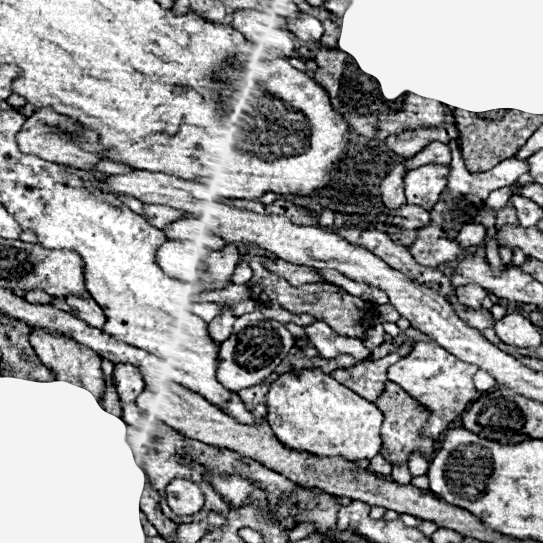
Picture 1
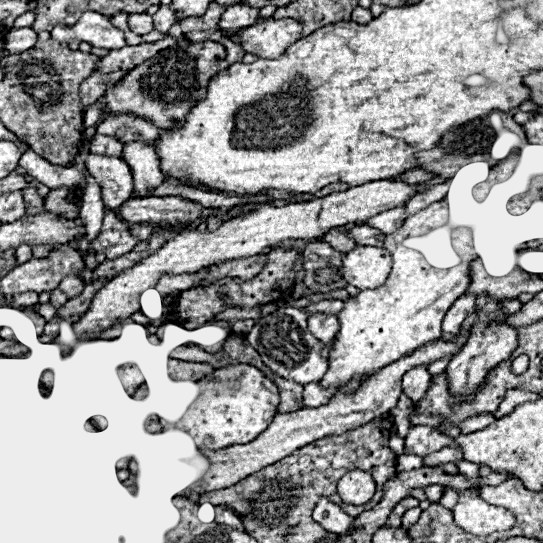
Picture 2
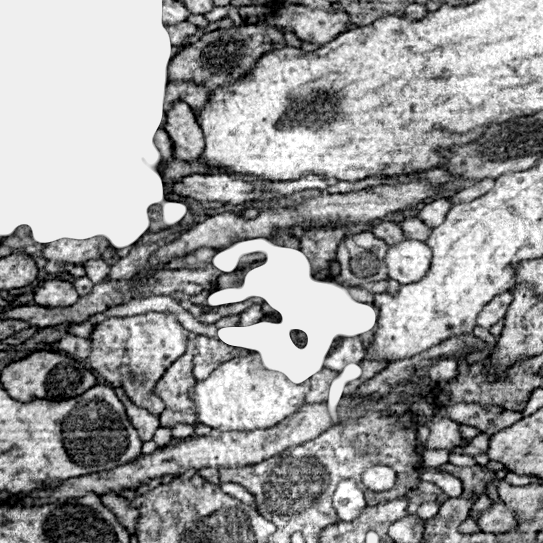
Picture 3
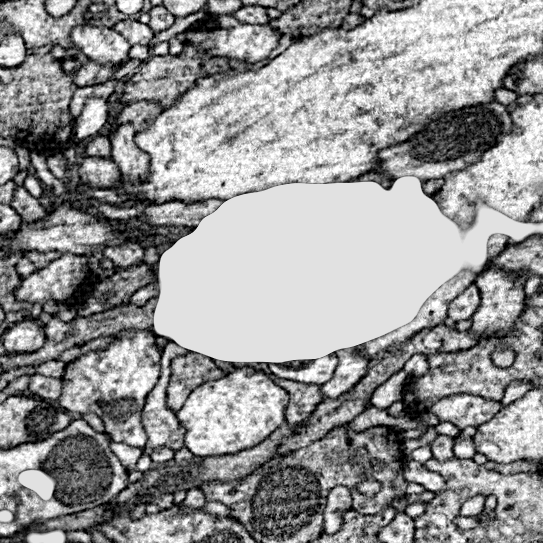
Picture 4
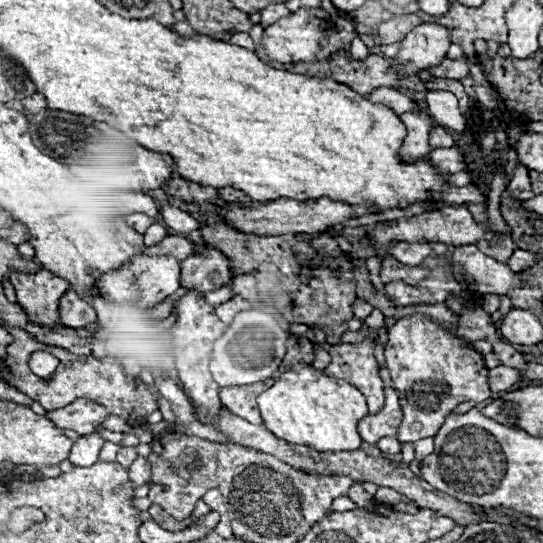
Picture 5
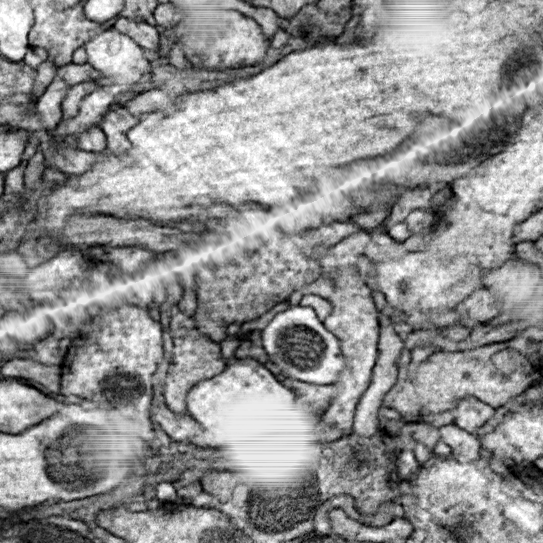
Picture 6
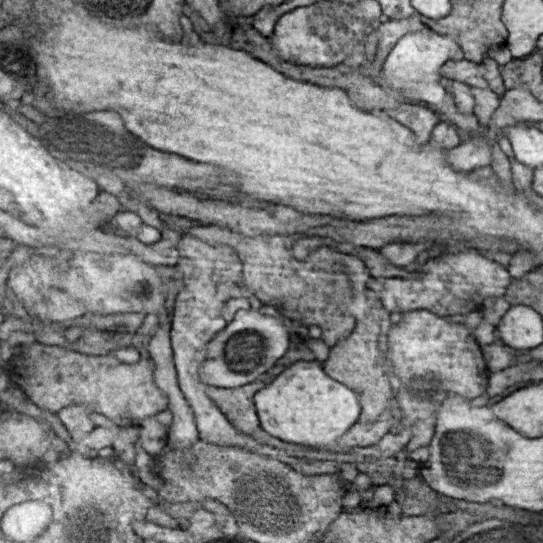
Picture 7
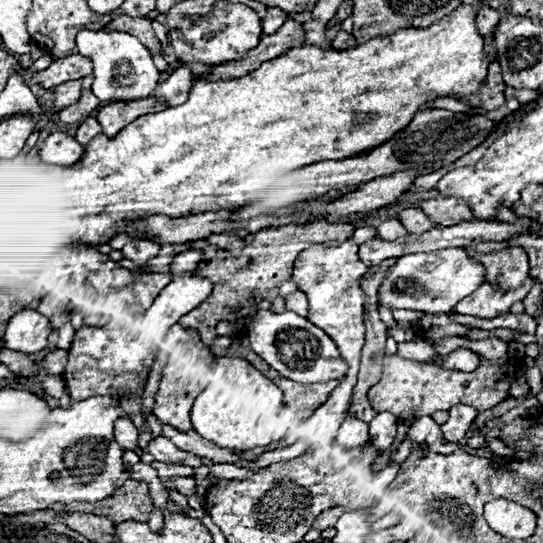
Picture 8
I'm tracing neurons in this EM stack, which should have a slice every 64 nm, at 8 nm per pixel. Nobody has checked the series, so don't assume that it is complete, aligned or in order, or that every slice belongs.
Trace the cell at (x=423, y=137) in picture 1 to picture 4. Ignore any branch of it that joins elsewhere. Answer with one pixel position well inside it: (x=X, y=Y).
(x=137, y=114)

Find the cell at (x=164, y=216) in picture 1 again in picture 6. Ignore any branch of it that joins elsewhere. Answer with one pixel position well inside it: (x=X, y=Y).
(x=417, y=221)

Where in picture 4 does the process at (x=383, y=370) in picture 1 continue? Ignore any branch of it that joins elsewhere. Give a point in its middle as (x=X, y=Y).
(x=189, y=371)

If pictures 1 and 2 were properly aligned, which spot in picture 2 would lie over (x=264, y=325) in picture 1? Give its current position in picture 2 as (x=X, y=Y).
(x=276, y=319)

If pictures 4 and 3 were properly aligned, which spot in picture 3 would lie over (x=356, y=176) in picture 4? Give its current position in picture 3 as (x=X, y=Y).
(x=404, y=171)

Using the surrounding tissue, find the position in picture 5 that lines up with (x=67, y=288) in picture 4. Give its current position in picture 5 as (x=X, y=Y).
(x=476, y=279)

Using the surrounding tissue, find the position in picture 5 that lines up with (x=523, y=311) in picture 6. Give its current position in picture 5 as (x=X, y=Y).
(x=26, y=314)

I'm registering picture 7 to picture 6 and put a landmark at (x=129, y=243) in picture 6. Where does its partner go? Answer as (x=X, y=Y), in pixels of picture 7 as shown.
(x=406, y=240)

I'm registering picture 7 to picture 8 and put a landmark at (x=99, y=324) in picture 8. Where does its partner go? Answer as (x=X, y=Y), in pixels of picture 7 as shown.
(x=451, y=322)

